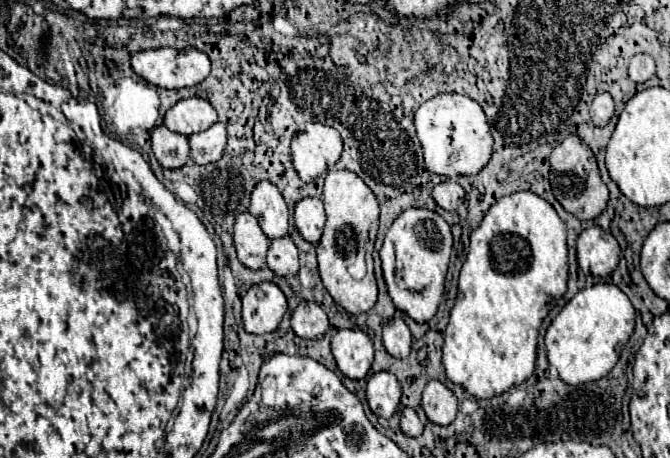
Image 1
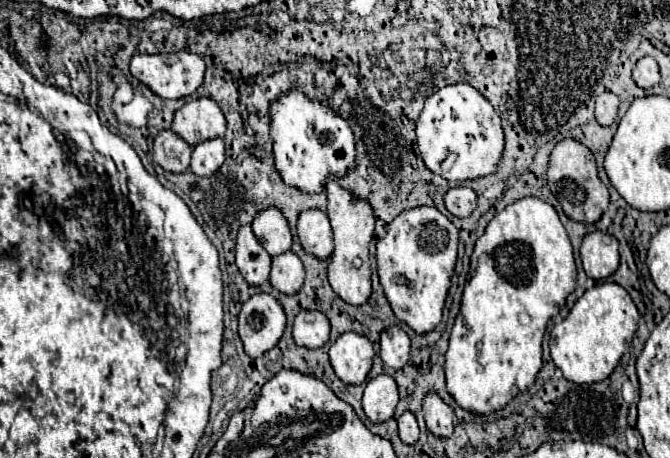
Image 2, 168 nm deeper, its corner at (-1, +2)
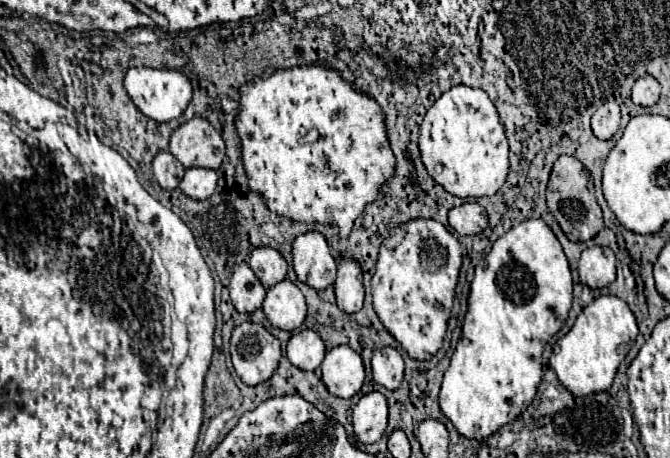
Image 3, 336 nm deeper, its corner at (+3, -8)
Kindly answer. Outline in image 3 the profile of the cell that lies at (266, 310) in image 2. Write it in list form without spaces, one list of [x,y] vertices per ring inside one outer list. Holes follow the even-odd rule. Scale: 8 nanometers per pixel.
[[[244,321],[230,339],[232,365],[246,385],[266,381],[280,361],[280,341],[258,323]]]

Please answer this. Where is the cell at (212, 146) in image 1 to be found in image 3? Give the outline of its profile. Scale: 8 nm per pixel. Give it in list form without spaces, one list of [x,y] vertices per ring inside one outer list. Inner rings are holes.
[[[202,167],[186,169],[186,175],[180,183],[180,191],[192,199],[206,199],[214,193],[218,181],[218,173]]]

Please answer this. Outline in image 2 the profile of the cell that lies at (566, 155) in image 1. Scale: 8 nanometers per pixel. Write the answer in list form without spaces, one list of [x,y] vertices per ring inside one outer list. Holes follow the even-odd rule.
[[[564,139],[554,147],[548,167],[548,187],[552,195],[560,201],[564,213],[578,223],[596,223],[610,203],[608,189],[598,179],[594,155],[588,147],[574,139]]]

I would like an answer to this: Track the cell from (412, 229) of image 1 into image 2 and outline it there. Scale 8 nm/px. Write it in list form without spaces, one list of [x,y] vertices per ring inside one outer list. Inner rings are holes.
[[[418,207],[400,213],[388,227],[388,233],[378,239],[378,275],[380,285],[386,293],[386,299],[394,311],[394,315],[404,321],[416,333],[430,333],[440,321],[446,303],[446,295],[450,289],[450,279],[454,275],[456,259],[458,259],[458,229],[454,223],[442,215],[436,207]]]

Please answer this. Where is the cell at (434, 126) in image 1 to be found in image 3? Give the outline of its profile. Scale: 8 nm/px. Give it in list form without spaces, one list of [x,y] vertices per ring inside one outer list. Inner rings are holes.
[[[456,85],[432,103],[420,127],[418,147],[430,177],[456,197],[494,195],[508,175],[508,141],[494,103],[480,89]]]

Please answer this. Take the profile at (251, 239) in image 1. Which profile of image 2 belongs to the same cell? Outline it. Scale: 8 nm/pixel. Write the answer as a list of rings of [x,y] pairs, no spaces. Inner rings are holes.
[[[242,227],[236,241],[236,265],[248,285],[260,287],[268,283],[270,255],[262,249],[252,233],[252,227]]]

